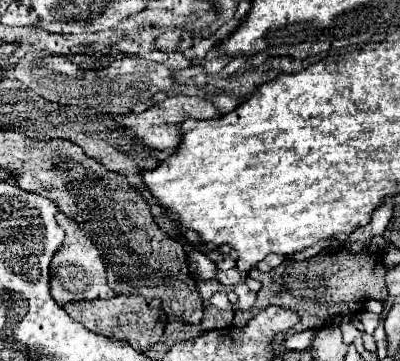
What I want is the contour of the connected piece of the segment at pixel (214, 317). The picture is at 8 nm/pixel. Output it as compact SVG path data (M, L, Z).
M205 309L201 327L207 329L219 329L219 327L229 327L233 323L233 313L221 311L221 309Z

